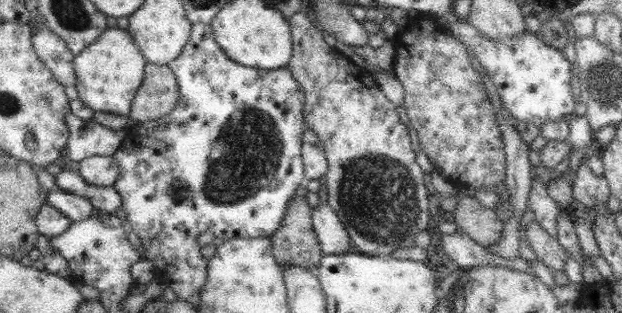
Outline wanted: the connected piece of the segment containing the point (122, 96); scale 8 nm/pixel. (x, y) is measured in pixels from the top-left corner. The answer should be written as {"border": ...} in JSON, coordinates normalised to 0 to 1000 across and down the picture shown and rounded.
{"border":[[[177,80],[154,137],[141,144],[121,179],[119,214],[124,240],[125,310],[151,355],[182,358],[207,374],[215,313],[228,278],[235,240],[236,188],[214,131],[207,99]]]}

